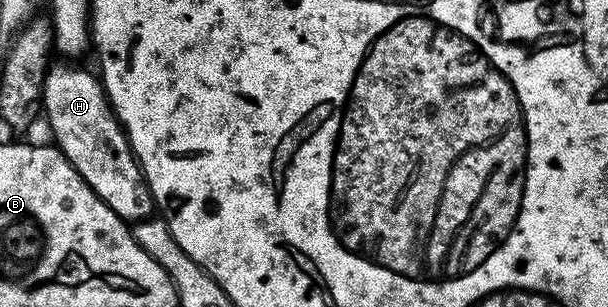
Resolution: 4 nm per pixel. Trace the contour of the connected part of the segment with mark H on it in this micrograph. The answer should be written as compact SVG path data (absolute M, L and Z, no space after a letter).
M52 64L44 79L42 110L45 118L47 117L49 121L57 150L64 153L69 164L79 173L79 177L83 177L83 181L87 181L89 188L119 218L133 225L154 214L153 194L149 191L145 175L141 172L141 166L137 164L137 158L129 144L129 137L109 104L104 84L94 72L91 74L79 67Z

